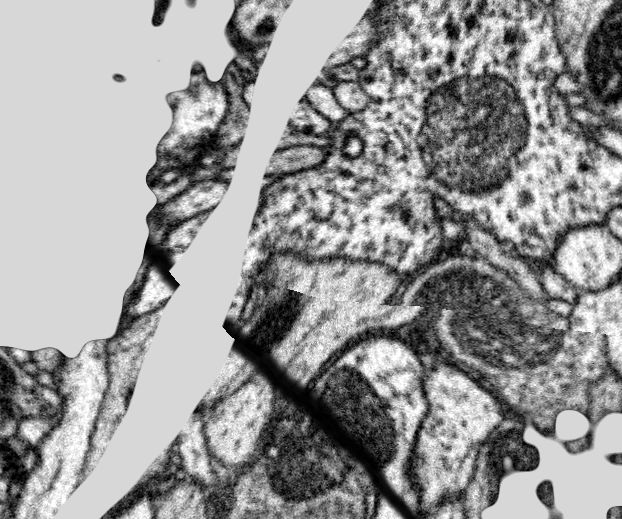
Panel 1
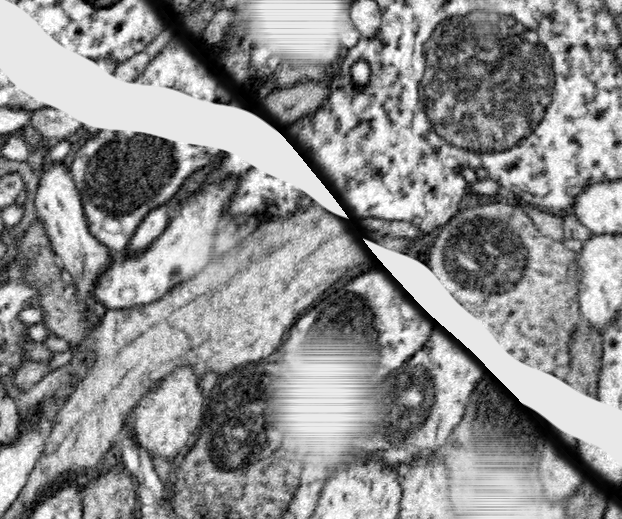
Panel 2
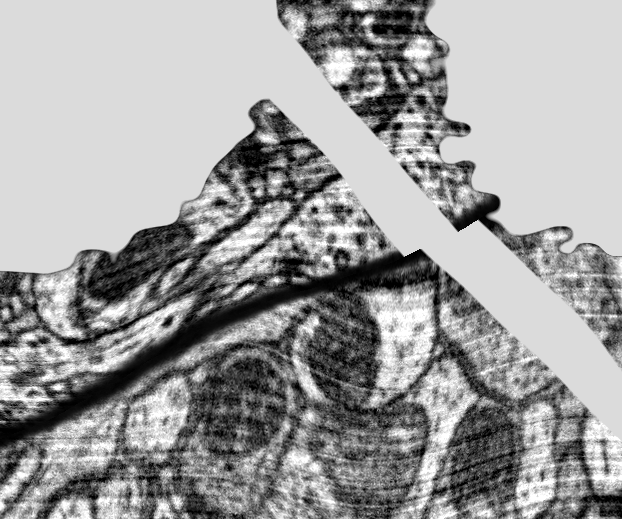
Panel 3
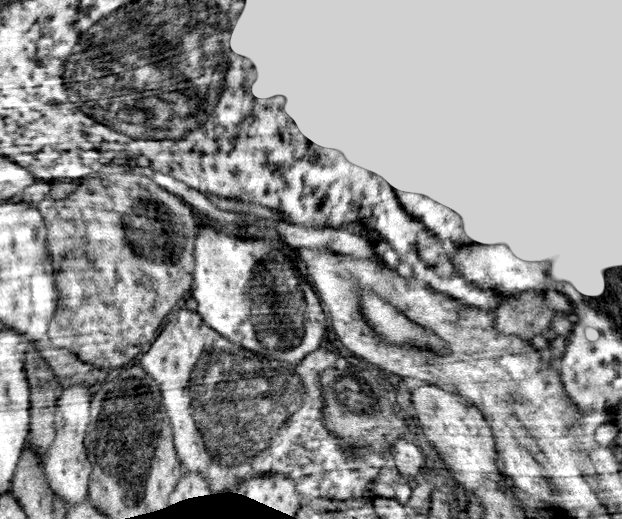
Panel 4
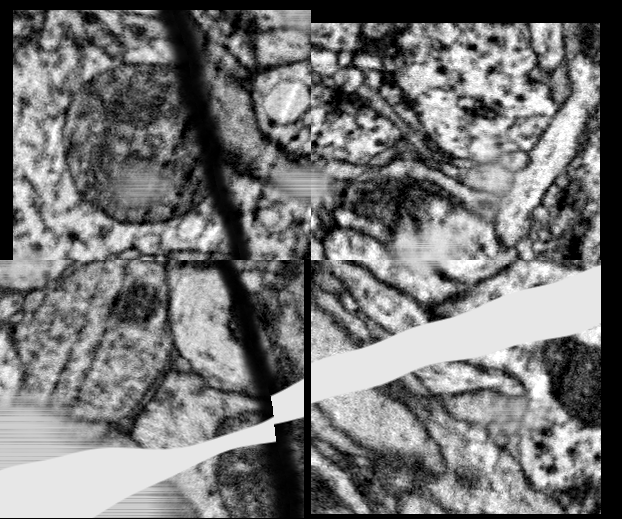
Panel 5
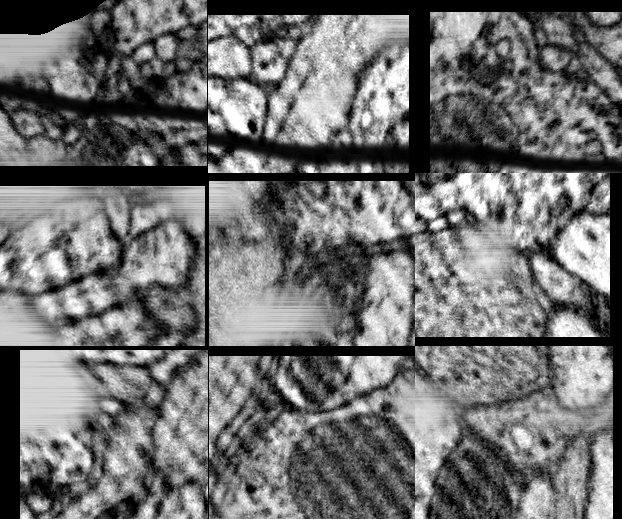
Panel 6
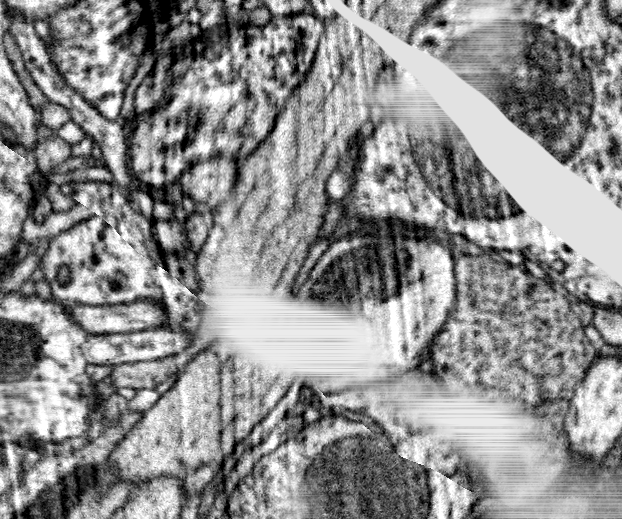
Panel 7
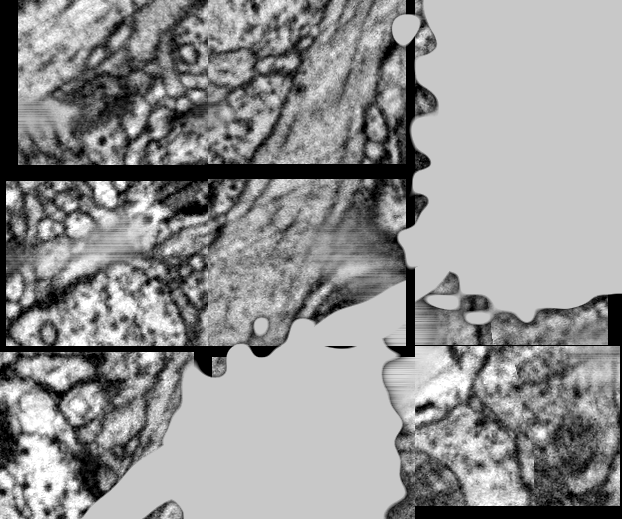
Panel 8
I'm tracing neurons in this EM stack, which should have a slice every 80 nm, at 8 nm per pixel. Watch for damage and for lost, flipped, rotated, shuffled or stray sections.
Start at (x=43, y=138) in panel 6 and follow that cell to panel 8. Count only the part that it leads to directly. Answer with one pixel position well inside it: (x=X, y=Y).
(x=54, y=255)

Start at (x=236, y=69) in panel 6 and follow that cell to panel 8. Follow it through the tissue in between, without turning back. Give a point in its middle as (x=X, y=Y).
(x=236, y=69)

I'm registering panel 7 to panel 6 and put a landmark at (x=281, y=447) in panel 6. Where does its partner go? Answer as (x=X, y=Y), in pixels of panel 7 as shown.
(x=299, y=456)

